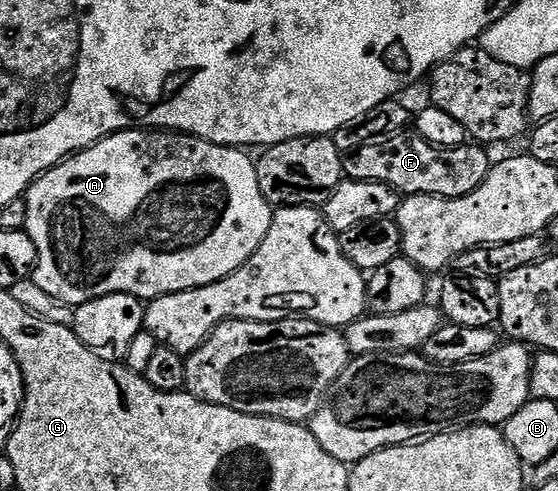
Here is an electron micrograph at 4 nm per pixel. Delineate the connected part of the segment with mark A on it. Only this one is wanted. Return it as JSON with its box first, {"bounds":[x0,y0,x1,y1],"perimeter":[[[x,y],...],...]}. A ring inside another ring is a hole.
{"bounds":[24,128,274,306],"perimeter":[[[135,128],[118,130],[109,134],[86,150],[62,159],[57,166],[46,170],[34,180],[24,197],[28,216],[25,231],[36,244],[38,265],[34,267],[32,281],[40,284],[48,296],[56,296],[56,300],[67,302],[69,306],[79,306],[93,298],[109,294],[131,294],[143,300],[153,300],[165,294],[175,294],[185,290],[195,290],[213,282],[224,280],[251,258],[260,248],[264,236],[268,236],[268,228],[274,219],[274,210],[270,201],[260,192],[258,168],[253,157],[249,158],[245,149],[236,146],[221,146],[208,140],[198,138],[195,134],[167,132],[161,128]]]}

